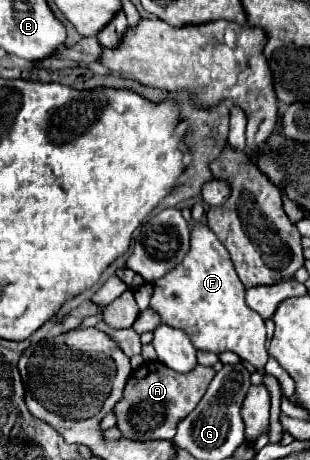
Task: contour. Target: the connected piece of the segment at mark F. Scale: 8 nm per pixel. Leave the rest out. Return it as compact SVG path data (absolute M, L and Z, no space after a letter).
M198 224L192 230L188 256L172 272L154 282L150 308L162 316L164 324L184 330L196 350L208 350L214 354L230 350L258 370L268 362L268 352L264 348L264 320L246 306L244 284L234 270L228 250L204 224Z

